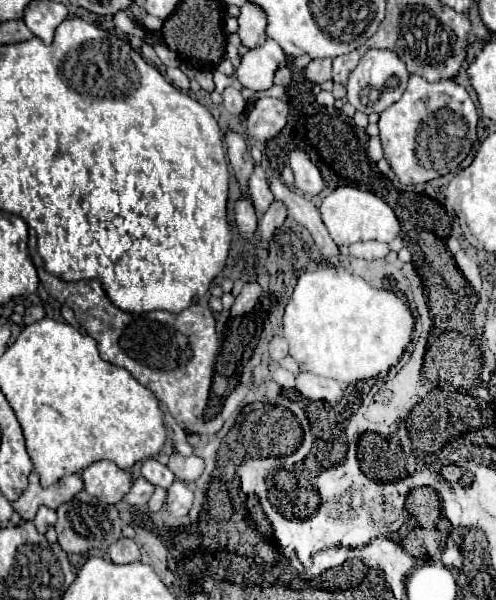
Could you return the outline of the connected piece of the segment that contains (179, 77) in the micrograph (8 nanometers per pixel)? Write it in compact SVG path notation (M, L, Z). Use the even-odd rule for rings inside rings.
M173 69L173 71L167 71L167 77L171 79L171 83L175 85L175 87L179 87L181 91L189 91L189 79L185 77L185 73L181 73L179 69Z

